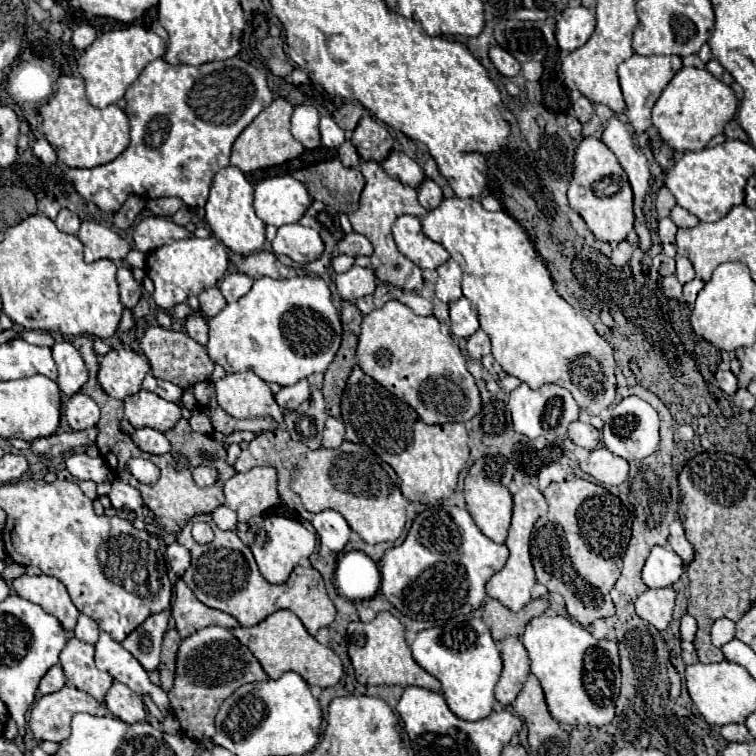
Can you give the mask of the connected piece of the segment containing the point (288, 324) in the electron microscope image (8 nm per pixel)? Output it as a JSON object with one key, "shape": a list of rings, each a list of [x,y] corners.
{"shape":[[[298,275],[292,279],[270,279],[260,277],[254,281],[252,289],[234,303],[228,303],[218,315],[208,319],[208,343],[206,351],[212,363],[222,365],[226,373],[254,371],[266,383],[294,385],[300,379],[310,377],[312,373],[324,373],[332,363],[340,347],[340,317],[330,301],[328,283],[320,277]]]}

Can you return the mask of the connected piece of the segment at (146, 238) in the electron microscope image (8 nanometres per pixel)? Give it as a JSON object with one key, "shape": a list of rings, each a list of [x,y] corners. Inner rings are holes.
{"shape":[[[154,215],[144,217],[134,227],[134,243],[136,243],[136,249],[138,251],[144,251],[144,253],[152,253],[160,245],[168,245],[172,241],[188,239],[188,237],[192,237],[192,233],[186,231],[184,227],[172,223],[170,219],[154,217]]]}

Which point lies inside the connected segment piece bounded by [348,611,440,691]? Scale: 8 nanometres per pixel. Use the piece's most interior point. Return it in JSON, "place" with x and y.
{"place":[380,655]}

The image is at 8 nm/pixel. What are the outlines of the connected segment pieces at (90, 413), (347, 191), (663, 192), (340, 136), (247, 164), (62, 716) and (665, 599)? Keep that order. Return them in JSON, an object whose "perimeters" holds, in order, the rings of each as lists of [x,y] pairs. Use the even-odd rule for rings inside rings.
{"perimeters":[[[[76,393],[66,403],[66,419],[74,431],[90,429],[100,419],[100,407],[92,397],[84,393]]],[[[338,158],[296,170],[292,175],[304,183],[312,199],[346,215],[358,209],[364,177],[358,169],[344,167]]],[[[662,187],[662,189],[658,191],[658,197],[656,197],[656,211],[658,211],[658,217],[660,217],[660,219],[670,217],[670,211],[674,209],[674,205],[676,205],[674,195],[672,195],[666,187]]],[[[324,115],[320,119],[320,135],[322,135],[322,143],[326,147],[340,147],[346,141],[344,131],[336,125],[336,121],[330,115]]],[[[282,97],[274,99],[272,105],[268,105],[236,139],[236,143],[232,147],[230,165],[238,167],[242,173],[252,173],[258,169],[280,165],[284,161],[290,161],[290,159],[296,159],[298,155],[302,155],[304,147],[290,133],[292,111],[294,111],[294,107],[286,99],[282,99]]],[[[66,685],[64,689],[44,695],[30,711],[28,727],[36,741],[64,741],[70,737],[70,721],[76,713],[90,713],[102,717],[104,707],[88,693]]],[[[672,587],[648,589],[636,601],[636,613],[652,623],[658,631],[664,631],[672,619],[672,609],[676,601],[676,591]]]]}

